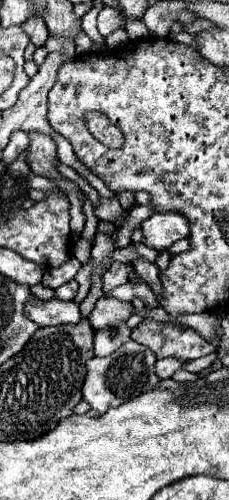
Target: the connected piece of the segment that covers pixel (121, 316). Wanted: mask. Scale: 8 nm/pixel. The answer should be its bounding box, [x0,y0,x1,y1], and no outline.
[89,298,133,330]

